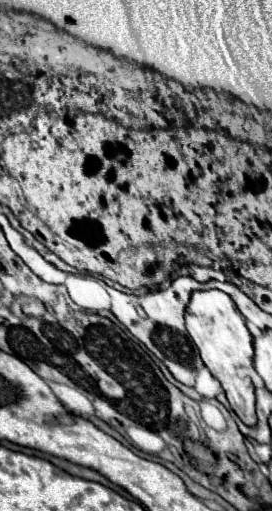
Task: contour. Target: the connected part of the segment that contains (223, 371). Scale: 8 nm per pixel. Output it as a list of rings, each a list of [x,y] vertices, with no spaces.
[[[208,289],[192,293],[184,317],[186,317],[186,329],[192,341],[196,343],[204,365],[220,381],[232,411],[242,419],[242,423],[252,427],[256,423],[256,397],[254,397],[254,385],[248,375],[248,367],[252,367],[254,347],[252,347],[252,335],[246,327],[242,313],[236,309],[234,301],[224,291]]]

